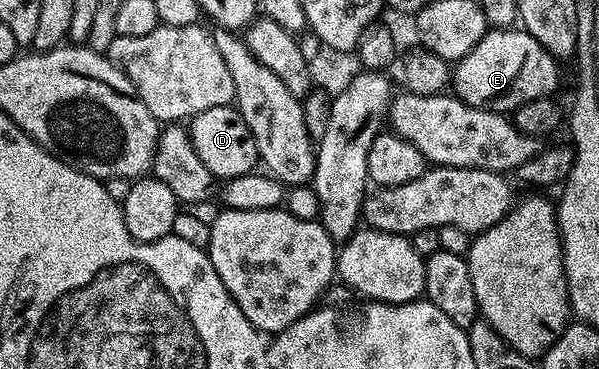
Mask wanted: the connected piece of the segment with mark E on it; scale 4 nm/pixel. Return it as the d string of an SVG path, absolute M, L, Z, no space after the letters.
M490 28L486 35L468 52L459 58L452 70L452 93L464 104L481 110L495 110L497 114L509 115L537 98L549 98L562 78L559 59L553 58L529 32L521 28Z

